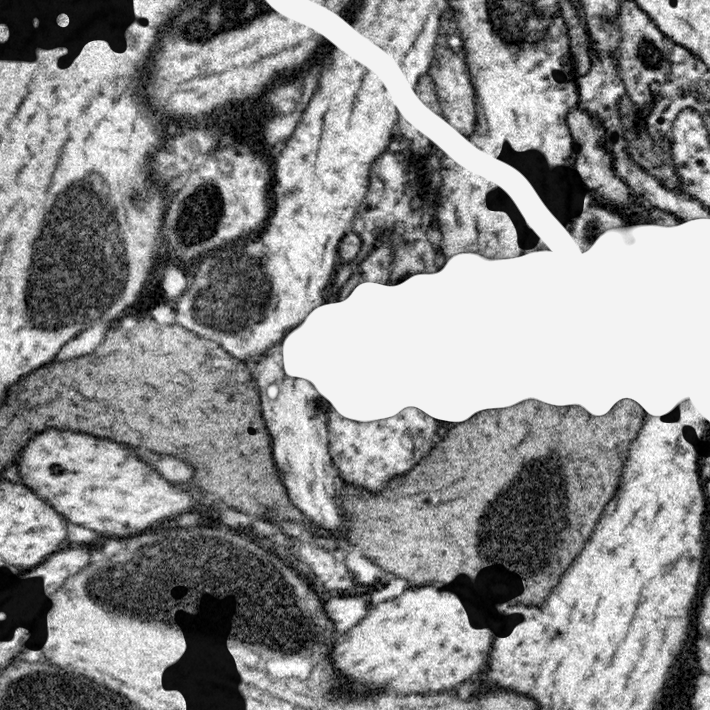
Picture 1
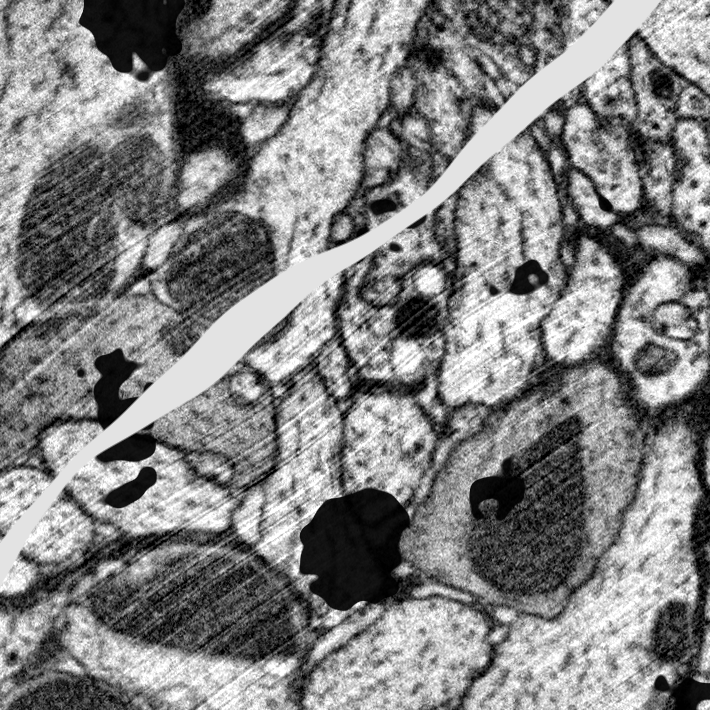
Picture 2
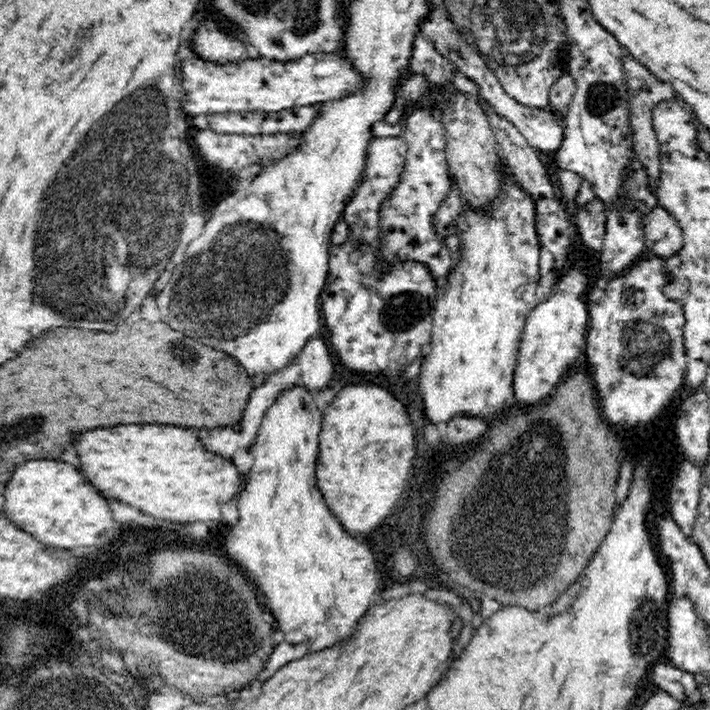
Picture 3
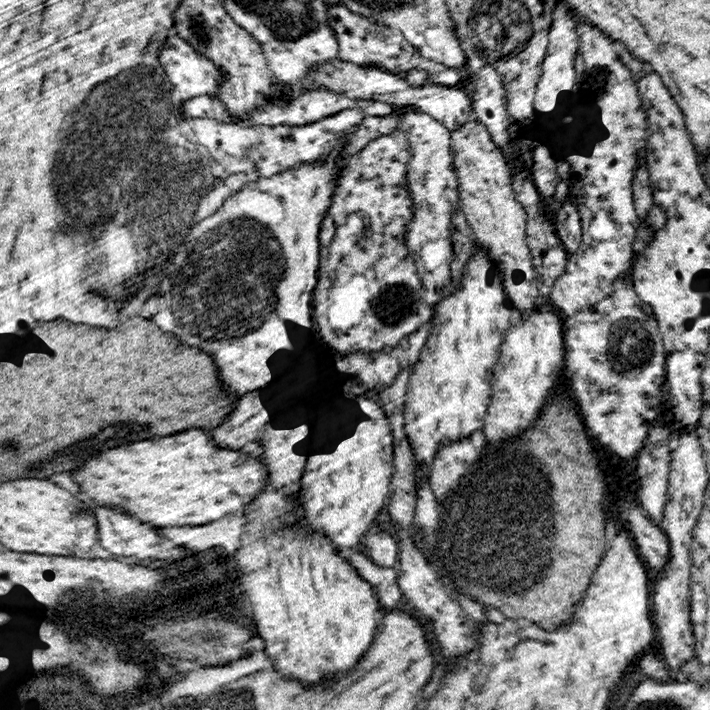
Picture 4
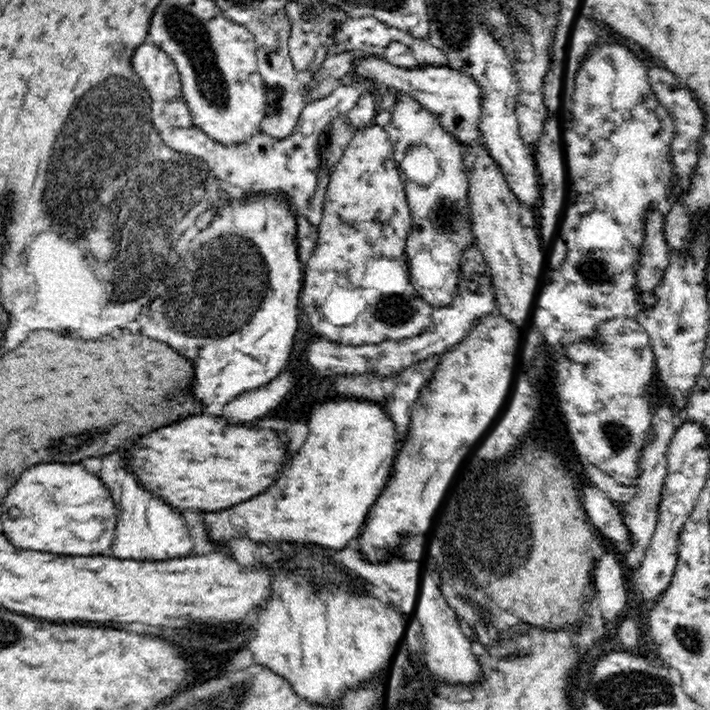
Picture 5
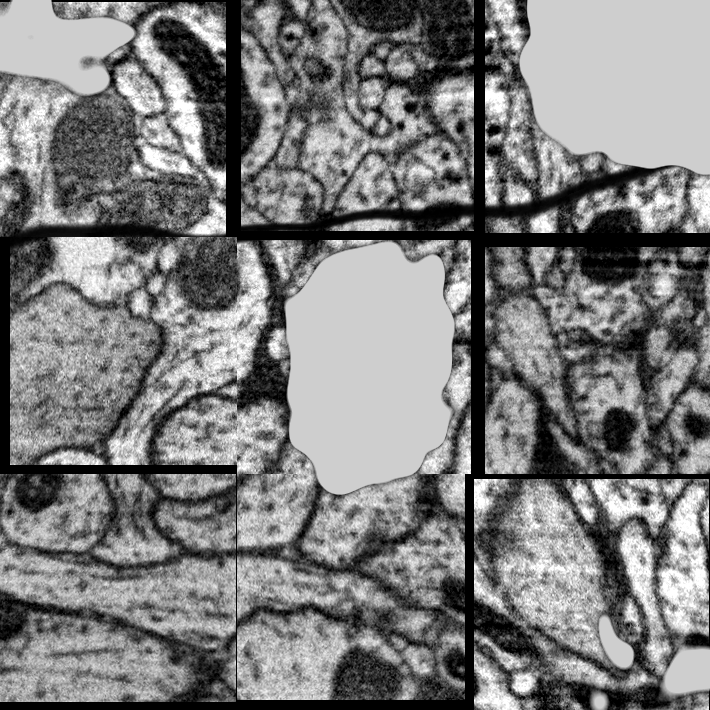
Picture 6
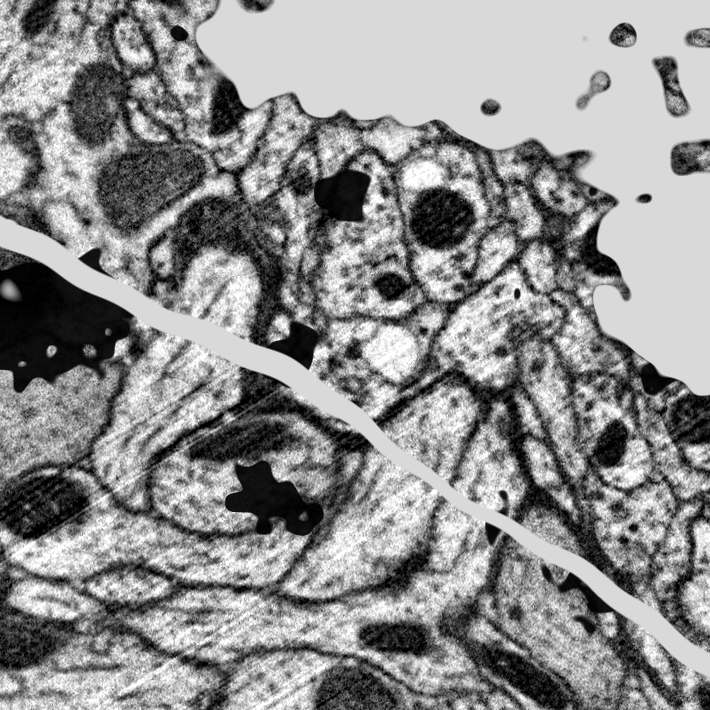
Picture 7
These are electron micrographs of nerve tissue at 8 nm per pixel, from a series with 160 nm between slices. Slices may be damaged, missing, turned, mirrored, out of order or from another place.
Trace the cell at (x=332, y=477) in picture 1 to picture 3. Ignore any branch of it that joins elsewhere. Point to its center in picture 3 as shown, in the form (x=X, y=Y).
(x=321, y=583)

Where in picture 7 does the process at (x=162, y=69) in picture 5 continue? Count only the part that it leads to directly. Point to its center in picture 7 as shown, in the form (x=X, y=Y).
(x=129, y=40)

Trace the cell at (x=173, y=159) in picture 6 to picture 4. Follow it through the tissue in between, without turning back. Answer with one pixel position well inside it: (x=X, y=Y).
(x=257, y=153)

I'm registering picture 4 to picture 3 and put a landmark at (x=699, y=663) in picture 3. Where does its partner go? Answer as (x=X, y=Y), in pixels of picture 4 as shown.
(x=702, y=664)

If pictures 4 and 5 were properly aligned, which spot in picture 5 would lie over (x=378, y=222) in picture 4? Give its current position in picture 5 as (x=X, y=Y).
(x=372, y=229)

